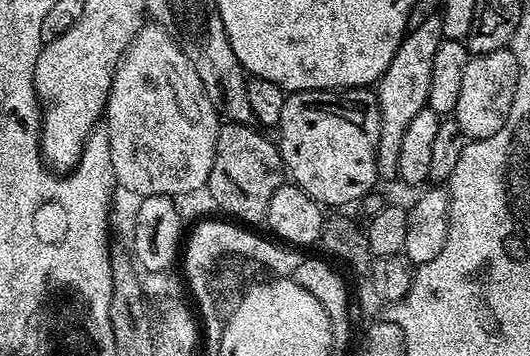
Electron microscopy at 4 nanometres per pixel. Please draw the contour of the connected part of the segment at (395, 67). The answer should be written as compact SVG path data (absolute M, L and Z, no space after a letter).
M441 17L424 20L420 28L410 30L403 38L396 56L392 56L392 64L376 83L380 108L380 136L374 162L378 165L378 173L383 179L398 178L400 144L404 140L408 123L416 116L416 112L427 106L428 88L432 88L432 59L436 56L436 48L440 48L443 41Z

